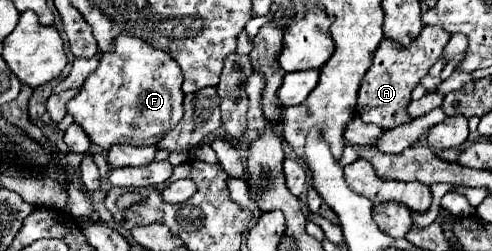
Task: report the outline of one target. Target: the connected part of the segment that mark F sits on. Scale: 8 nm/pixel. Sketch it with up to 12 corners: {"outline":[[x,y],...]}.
{"outline":[[143,39],[67,103],[103,151],[157,145],[183,117],[179,65]]}

